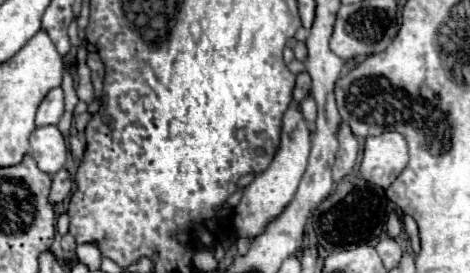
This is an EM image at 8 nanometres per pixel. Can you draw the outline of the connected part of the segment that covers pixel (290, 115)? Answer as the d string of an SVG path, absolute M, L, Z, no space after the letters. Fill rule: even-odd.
M304 70L296 76L292 102L290 102L290 106L284 114L284 120L282 120L282 136L280 136L280 146L276 150L274 160L270 162L270 166L262 174L258 174L246 186L240 204L234 208L234 230L236 230L238 238L250 238L252 240L252 238L260 236L264 232L264 228L286 210L286 206L292 202L292 198L296 194L300 178L306 172L308 154L310 154L310 146L312 146L310 144L312 130L300 112L300 104L310 96L310 88L312 88L312 80L310 80L310 74Z

